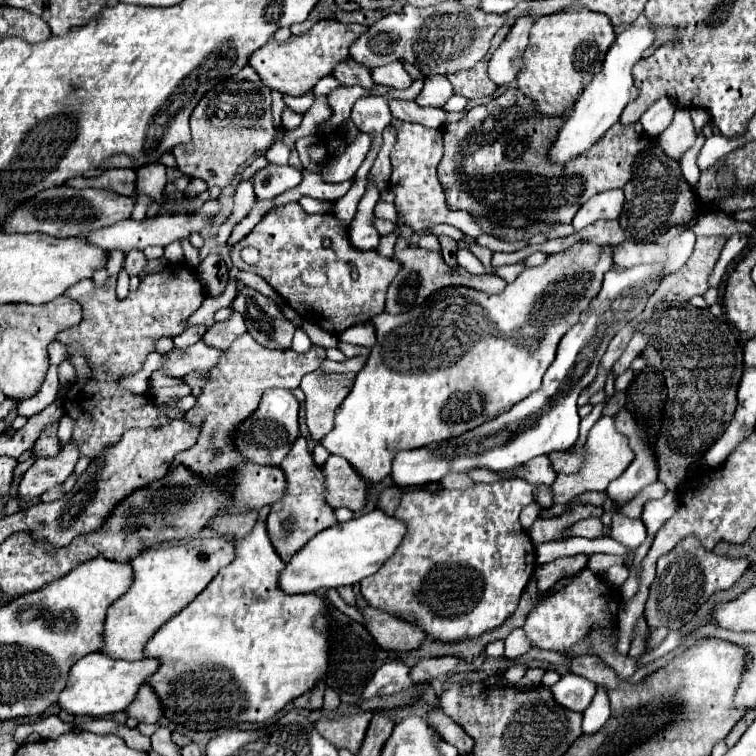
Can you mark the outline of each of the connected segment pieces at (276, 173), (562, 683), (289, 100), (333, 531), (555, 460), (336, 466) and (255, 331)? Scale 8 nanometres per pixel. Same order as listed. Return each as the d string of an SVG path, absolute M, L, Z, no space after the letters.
M269 164L253 176L255 196L259 200L275 198L281 192L285 192L289 188L295 188L299 182L301 182L301 170L295 170L289 164L287 166Z
M567 674L555 686L551 686L551 694L559 706L565 706L573 712L585 712L585 708L593 700L595 684L583 676Z
M307 92L305 96L297 96L297 98L295 98L295 96L285 95L285 104L287 104L291 110L295 110L295 112L305 112L305 110L309 110L313 102L315 102L313 92Z
M379 508L357 516L349 522L335 524L329 530L323 530L315 538L307 542L303 550L299 550L287 568L281 572L279 584L287 594L301 592L325 592L329 588L339 588L347 584L357 584L363 578L375 574L397 550L401 540L405 538L405 522L381 512Z
M585 446L581 448L571 448L571 450L565 450L565 452L551 452L547 454L549 460L551 460L551 466L553 470L559 474L575 474L579 470L579 466L583 464L583 458L585 458Z
M329 456L329 460L323 466L323 472L327 476L327 502L333 508L345 506L353 512L359 512L365 506L367 498L367 484L361 480L353 466L341 458L341 456Z
M243 286L233 300L233 310L245 318L249 334L261 346L279 350L291 348L295 326L285 320L281 308L277 308L273 300L255 294L253 288Z

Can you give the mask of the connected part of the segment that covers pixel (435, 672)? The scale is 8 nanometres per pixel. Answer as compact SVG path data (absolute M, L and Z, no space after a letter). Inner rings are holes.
M443 656L443 658L429 658L421 660L417 666L411 668L413 682L431 682L439 676L453 674L455 666L459 664L459 656Z

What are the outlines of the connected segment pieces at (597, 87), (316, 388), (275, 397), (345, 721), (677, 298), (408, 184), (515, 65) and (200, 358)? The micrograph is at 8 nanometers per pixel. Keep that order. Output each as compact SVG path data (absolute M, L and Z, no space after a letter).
M631 24L623 32L619 32L619 36L615 38L613 46L607 52L603 70L583 90L583 94L581 94L579 102L575 104L573 112L567 116L567 120L563 122L563 126L557 132L557 138L549 146L549 160L551 162L575 160L577 156L587 152L601 138L601 134L605 134L615 122L619 122L619 116L621 116L623 108L633 98L637 98L637 88L635 88L635 82L633 82L633 74L631 74L633 64L637 64L639 58L643 56L643 50L653 44L655 30L657 28L651 26L651 24L647 24L647 26Z
M355 356L349 358L345 362L333 362L333 360L325 360L315 372L309 372L303 382L301 382L301 390L305 392L307 400L305 400L305 410L307 410L307 426L311 432L313 440L321 440L325 434L329 434L335 426L333 418L335 418L335 410L339 408L339 404L345 400L345 396L351 392L353 382L357 378L357 374L361 372L361 368L365 366L367 358L365 356Z
M271 388L263 394L257 412L253 416L249 416L249 420L245 420L243 426L239 426L235 444L237 444L237 450L241 450L241 454L245 454L245 458L249 462L281 464L281 460L289 454L297 436L299 436L299 402L297 402L297 398L293 396L291 390Z
M365 712L365 714L355 714L355 716L335 716L333 720L321 716L321 718L315 722L315 730L317 730L325 740L333 742L335 748L347 748L349 752L357 754L359 748L361 748L363 738L365 738L365 732L367 732L369 720L371 720L371 714L369 714L369 712Z
M719 236L697 238L691 258L685 262L683 268L661 280L659 292L655 292L649 298L649 302L655 300L655 306L659 302L687 302L697 294L705 294L707 278L715 262L719 260L723 246L725 246L725 238Z
M395 120L393 123L397 130L397 138L389 158L391 158L391 188L395 192L395 204L401 220L405 226L413 228L415 232L427 232L435 224L451 224L469 236L479 236L481 228L471 220L467 212L451 212L445 206L445 194L437 178L437 164L443 157L443 130L440 128L427 128L421 124Z
M531 18L517 20L511 32L507 34L507 38L493 52L489 60L489 78L493 78L497 86L507 86L521 72L521 56L523 56L523 50L527 48L525 40L529 36L531 24L533 24Z
M197 342L193 346L189 346L187 350L173 350L169 354L165 354L165 366L163 370L167 374L173 374L173 376L185 376L189 372L195 372L195 370L211 370L219 364L221 360L221 350L219 348L213 348L213 346L207 346L205 342Z

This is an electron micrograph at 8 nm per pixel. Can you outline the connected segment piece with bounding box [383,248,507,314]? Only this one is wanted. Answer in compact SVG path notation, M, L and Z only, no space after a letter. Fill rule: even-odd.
M405 248L405 250L399 250L399 252L395 252L393 260L401 262L401 272L393 278L393 282L389 286L387 302L385 302L385 310L383 310L387 314L405 314L411 308L423 304L429 294L433 294L435 290L445 288L445 286L469 286L469 288L481 290L485 294L501 294L505 290L505 286L507 286L507 282L503 278L495 276L495 274L491 274L491 276L489 274L473 276L473 274L469 274L461 266L449 268L439 254L423 250L423 248Z

